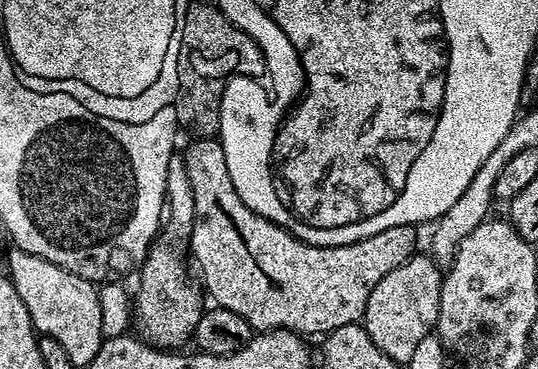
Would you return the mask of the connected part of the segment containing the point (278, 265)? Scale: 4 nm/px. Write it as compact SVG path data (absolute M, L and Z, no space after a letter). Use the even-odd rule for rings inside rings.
M195 138L190 142L192 144L188 146L187 152L184 151L182 153L183 161L185 162L185 174L189 174L189 186L193 190L193 206L195 207L195 225L193 226L189 252L190 255L191 252L195 255L195 260L199 263L199 272L203 275L203 280L201 279L202 287L206 289L209 296L209 291L211 291L211 296L215 299L212 301L218 307L233 310L233 314L241 314L241 318L245 318L245 322L249 322L252 329L259 332L269 332L272 328L289 328L292 332L300 334L308 334L307 332L326 334L333 331L334 328L362 321L363 311L369 302L369 294L373 294L373 286L377 286L377 282L381 282L381 278L385 278L385 274L397 270L397 266L401 266L405 261L411 259L416 251L416 229L409 224L405 226L389 226L389 230L381 230L381 234L373 234L367 240L358 240L352 244L342 244L341 246L325 246L322 248L316 244L307 244L303 240L296 240L290 232L285 231L281 226L277 226L265 218L261 218L253 210L249 210L249 206L245 206L245 202L241 202L237 190L233 190L233 182L229 178L229 166L225 166L225 150L218 139Z

